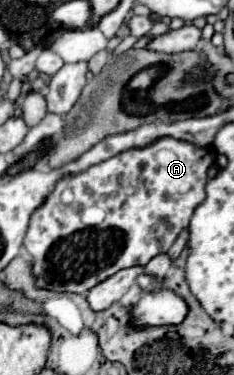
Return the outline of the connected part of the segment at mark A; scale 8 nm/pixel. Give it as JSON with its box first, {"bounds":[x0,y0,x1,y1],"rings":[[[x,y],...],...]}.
{"bounds":[25,137,215,293],"rings":[[[163,137],[157,145],[129,149],[103,163],[89,167],[85,173],[65,177],[45,199],[29,221],[25,251],[33,259],[37,285],[63,293],[87,293],[113,273],[133,265],[147,265],[155,255],[167,253],[177,235],[189,225],[193,209],[205,199],[207,169],[215,161],[215,149],[197,149],[187,141]]]}

